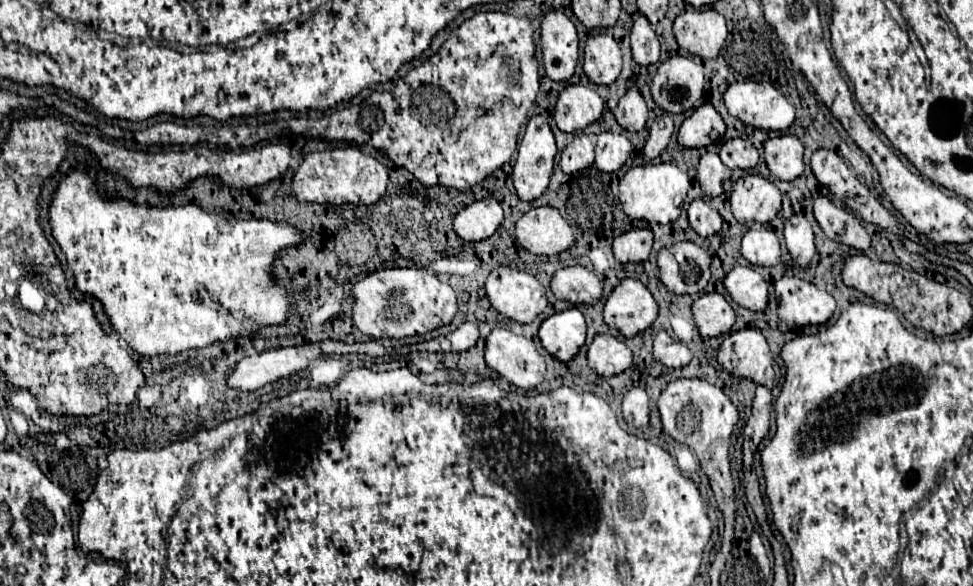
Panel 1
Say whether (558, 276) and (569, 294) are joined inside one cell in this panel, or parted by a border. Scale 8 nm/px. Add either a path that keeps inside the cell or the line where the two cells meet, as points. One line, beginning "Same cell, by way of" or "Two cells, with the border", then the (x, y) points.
Same cell, by way of (561, 286)

